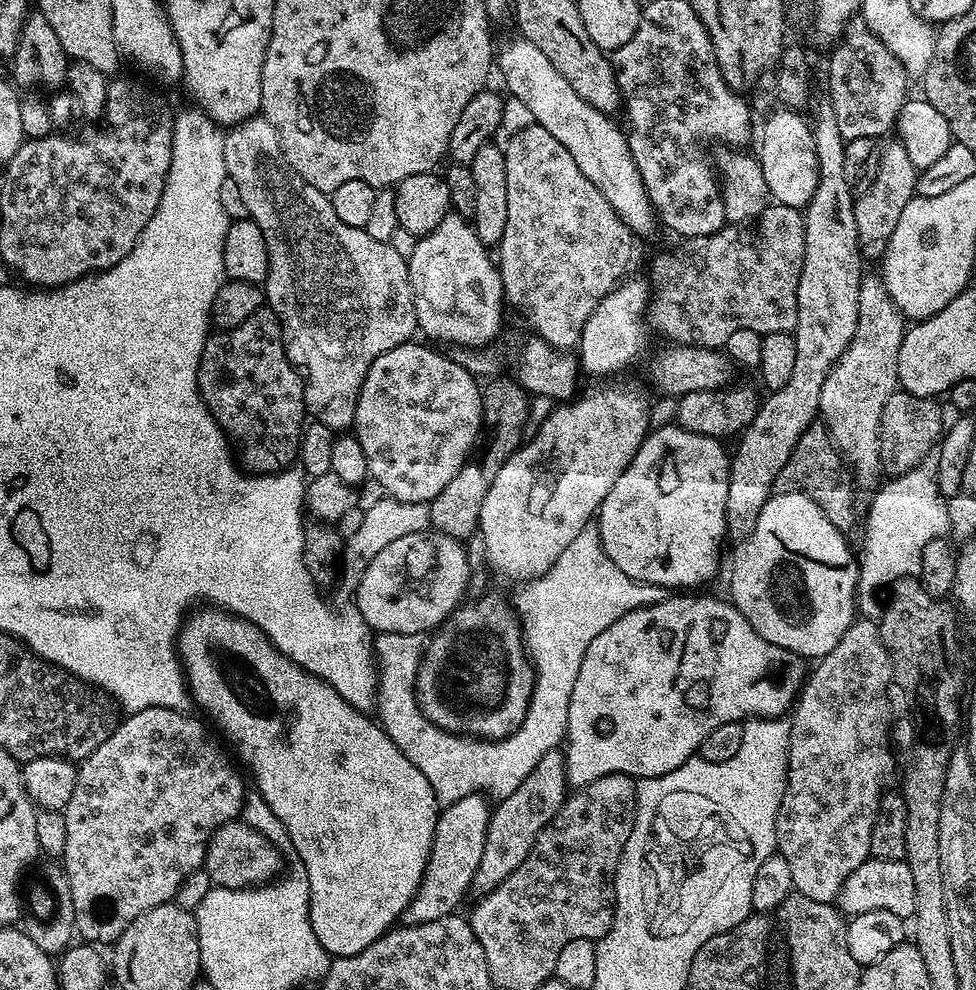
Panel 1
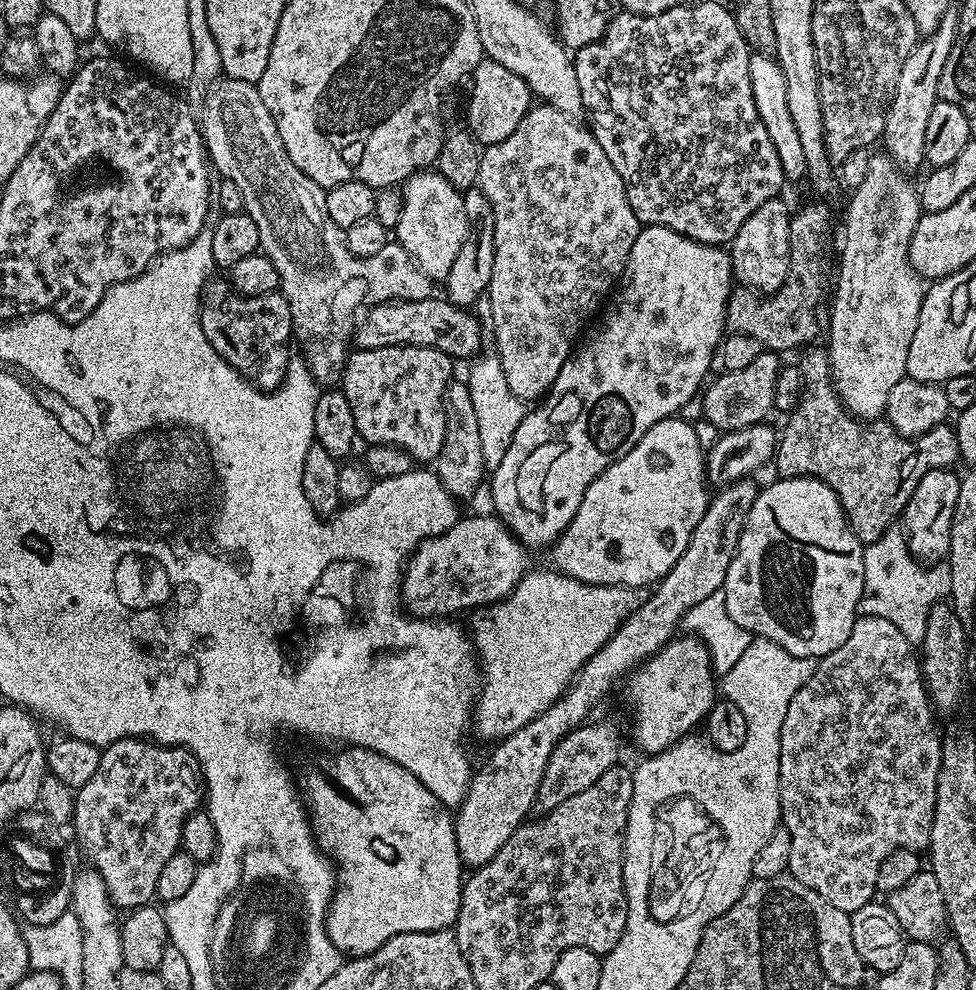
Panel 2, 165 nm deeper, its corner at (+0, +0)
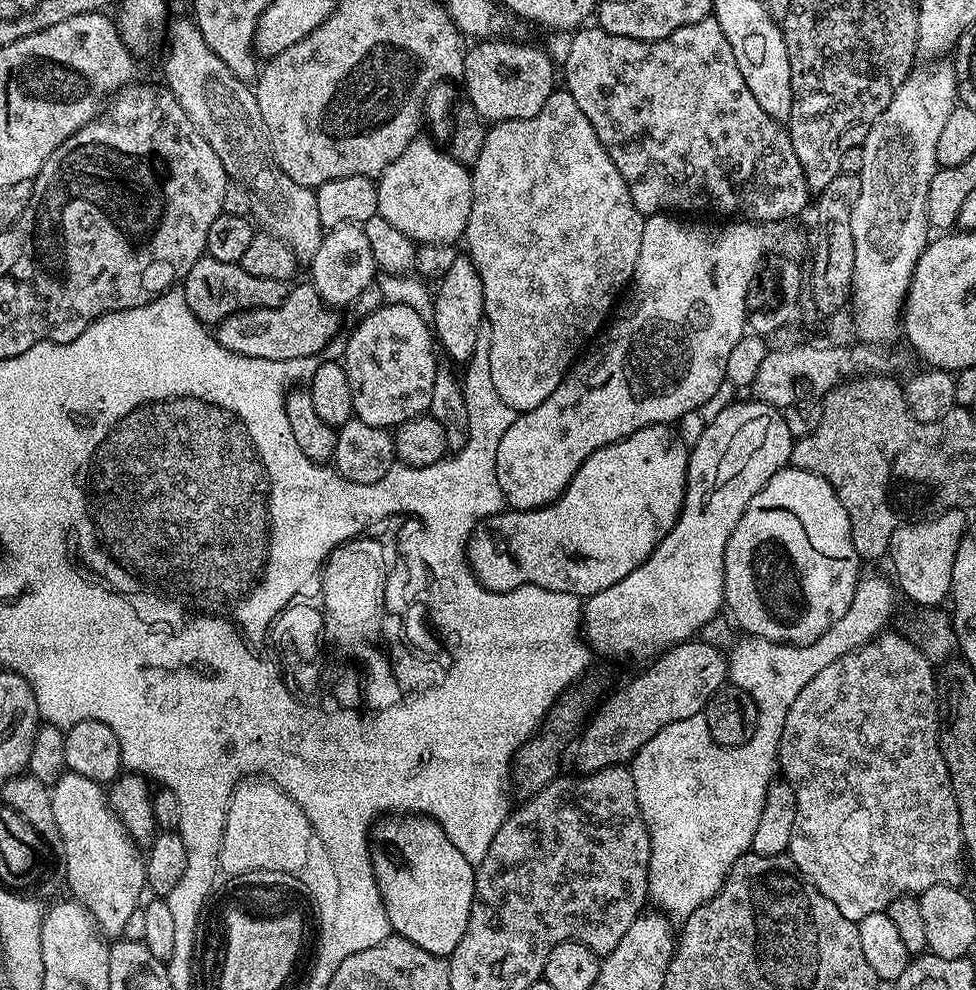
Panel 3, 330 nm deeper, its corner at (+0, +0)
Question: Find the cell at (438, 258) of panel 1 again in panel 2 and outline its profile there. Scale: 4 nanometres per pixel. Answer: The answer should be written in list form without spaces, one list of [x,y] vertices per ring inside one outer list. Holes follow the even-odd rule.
[[[435,170],[415,172],[402,185],[403,200],[401,202],[400,216],[394,227],[395,239],[404,247],[416,265],[432,279],[433,282],[447,281],[450,274],[450,266],[454,266],[454,258],[458,258],[458,250],[462,250],[462,242],[468,233],[466,222],[466,206],[462,193],[446,178],[442,178]]]

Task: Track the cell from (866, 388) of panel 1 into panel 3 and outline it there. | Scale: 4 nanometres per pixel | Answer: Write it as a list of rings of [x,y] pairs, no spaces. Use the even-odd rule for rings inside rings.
[[[932,62],[929,68],[920,68],[917,67],[913,70],[910,75],[904,79],[902,82],[902,86],[898,86],[898,90],[894,94],[894,98],[890,98],[890,106],[886,106],[886,110],[882,110],[882,114],[878,114],[878,118],[876,121],[872,123],[870,126],[870,130],[866,134],[866,138],[864,139],[864,143],[862,145],[862,168],[859,172],[860,178],[860,189],[858,190],[858,198],[854,202],[854,206],[852,207],[852,213],[850,214],[850,234],[854,234],[854,278],[852,279],[852,298],[850,301],[851,308],[850,313],[852,312],[852,324],[856,327],[856,336],[855,339],[857,341],[866,343],[866,344],[879,344],[881,346],[891,345],[892,340],[900,340],[902,336],[902,309],[904,306],[904,300],[908,297],[908,291],[910,290],[910,282],[912,281],[912,275],[914,274],[914,266],[918,266],[918,258],[922,258],[922,254],[924,253],[924,247],[930,243],[930,235],[928,236],[928,232],[930,233],[930,225],[928,223],[928,215],[926,214],[926,194],[930,190],[930,178],[934,178],[934,174],[937,170],[936,163],[936,155],[938,154],[938,138],[942,135],[942,129],[944,129],[944,125],[948,119],[950,119],[950,114],[956,109],[958,106],[958,93],[956,90],[956,70],[955,67],[951,63],[948,64],[934,64],[938,62]]]

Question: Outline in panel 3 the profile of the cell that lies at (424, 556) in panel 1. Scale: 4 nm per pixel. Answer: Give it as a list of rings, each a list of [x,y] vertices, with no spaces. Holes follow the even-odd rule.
[[[648,424],[642,430],[625,436],[623,440],[590,454],[590,458],[586,458],[586,462],[582,462],[582,466],[578,466],[574,478],[553,504],[548,504],[545,508],[505,510],[496,516],[488,517],[487,520],[481,520],[472,532],[471,543],[469,543],[467,551],[468,564],[472,568],[472,573],[476,575],[476,581],[483,588],[488,588],[492,592],[505,592],[506,590],[514,590],[523,584],[533,584],[534,586],[542,586],[546,590],[574,594],[581,598],[598,594],[598,590],[606,590],[606,586],[614,586],[614,582],[622,582],[622,578],[626,578],[626,574],[630,574],[635,568],[642,566],[642,562],[648,560],[648,555],[658,546],[658,542],[662,538],[666,538],[666,534],[674,526],[676,519],[679,518],[684,505],[684,491],[688,481],[689,451],[689,445],[680,439],[680,433],[675,427],[667,424]]]

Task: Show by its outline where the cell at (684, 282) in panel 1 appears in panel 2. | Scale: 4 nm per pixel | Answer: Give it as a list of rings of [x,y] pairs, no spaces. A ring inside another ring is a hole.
[[[816,204],[805,212],[795,213],[792,216],[792,268],[788,271],[786,282],[771,295],[757,294],[741,286],[733,287],[724,319],[727,331],[750,334],[750,338],[758,338],[767,351],[777,354],[795,353],[811,345],[819,332],[821,335],[822,321],[826,316],[824,268],[820,265],[820,259],[824,256],[824,235],[827,232],[826,205]]]

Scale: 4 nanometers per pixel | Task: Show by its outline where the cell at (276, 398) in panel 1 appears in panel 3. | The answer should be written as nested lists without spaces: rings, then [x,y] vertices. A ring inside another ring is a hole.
[[[207,254],[190,266],[182,287],[186,294],[186,306],[194,310],[205,326],[215,326],[226,317],[246,310],[278,306],[287,298],[289,289],[289,285],[278,278],[258,278],[258,274],[250,274],[240,263],[218,262],[218,258]]]

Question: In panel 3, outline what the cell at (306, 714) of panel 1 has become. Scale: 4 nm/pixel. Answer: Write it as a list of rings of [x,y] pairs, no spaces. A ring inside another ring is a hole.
[[[389,814],[377,820],[370,829],[368,849],[372,859],[374,878],[378,882],[378,890],[382,894],[382,902],[386,906],[386,914],[390,918],[393,933],[414,942],[414,946],[422,946],[422,950],[430,950],[430,954],[435,956],[445,958],[451,956],[452,951],[458,946],[458,942],[462,942],[462,934],[466,934],[466,926],[470,922],[470,906],[474,902],[474,890],[476,889],[476,869],[474,865],[462,854],[462,850],[458,850],[458,846],[454,846],[454,842],[450,842],[450,838],[446,838],[446,832],[442,830],[439,822],[426,816]]]

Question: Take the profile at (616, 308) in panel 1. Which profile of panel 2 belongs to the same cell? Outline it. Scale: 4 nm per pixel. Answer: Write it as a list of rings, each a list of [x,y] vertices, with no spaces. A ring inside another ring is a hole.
[[[649,224],[641,227],[638,238],[634,238],[634,246],[630,250],[630,258],[620,276],[620,283],[611,293],[606,307],[599,313],[595,323],[587,329],[582,343],[562,366],[562,370],[547,396],[533,407],[537,407],[533,412],[525,411],[523,413],[522,422],[517,423],[518,430],[514,430],[514,442],[510,442],[510,450],[506,450],[502,462],[498,462],[498,466],[491,469],[490,482],[492,478],[492,504],[496,507],[493,508],[495,515],[499,516],[500,521],[519,538],[521,544],[532,550],[544,547],[547,549],[555,544],[556,539],[566,530],[566,526],[570,526],[574,514],[578,514],[578,506],[582,506],[582,498],[586,494],[590,482],[594,482],[594,478],[598,478],[598,474],[602,474],[602,470],[606,470],[615,460],[630,454],[630,450],[634,450],[634,446],[638,446],[642,434],[646,434],[646,430],[650,430],[650,426],[675,417],[680,408],[686,406],[686,402],[690,402],[690,398],[694,398],[705,387],[706,381],[709,379],[708,371],[712,368],[712,360],[714,364],[714,357],[717,355],[720,341],[726,335],[724,319],[728,313],[728,300],[732,296],[733,287],[732,257],[723,247],[694,242],[666,226]]]

